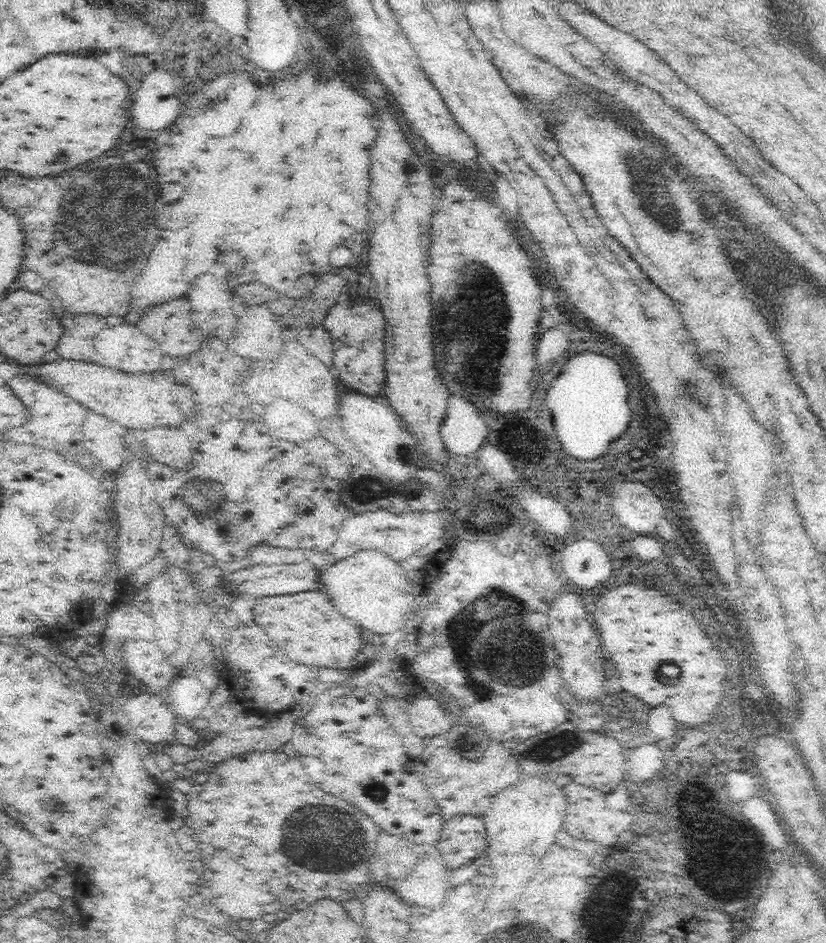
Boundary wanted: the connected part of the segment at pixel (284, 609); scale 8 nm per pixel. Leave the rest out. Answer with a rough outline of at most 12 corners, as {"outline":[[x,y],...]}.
{"outline":[[320,592],[244,609],[288,658],[350,666],[360,636]]}

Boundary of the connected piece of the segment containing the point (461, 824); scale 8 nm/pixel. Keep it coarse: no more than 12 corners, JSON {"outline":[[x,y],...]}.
{"outline":[[481,816],[443,822],[435,847],[443,866],[464,873],[486,850]]}

